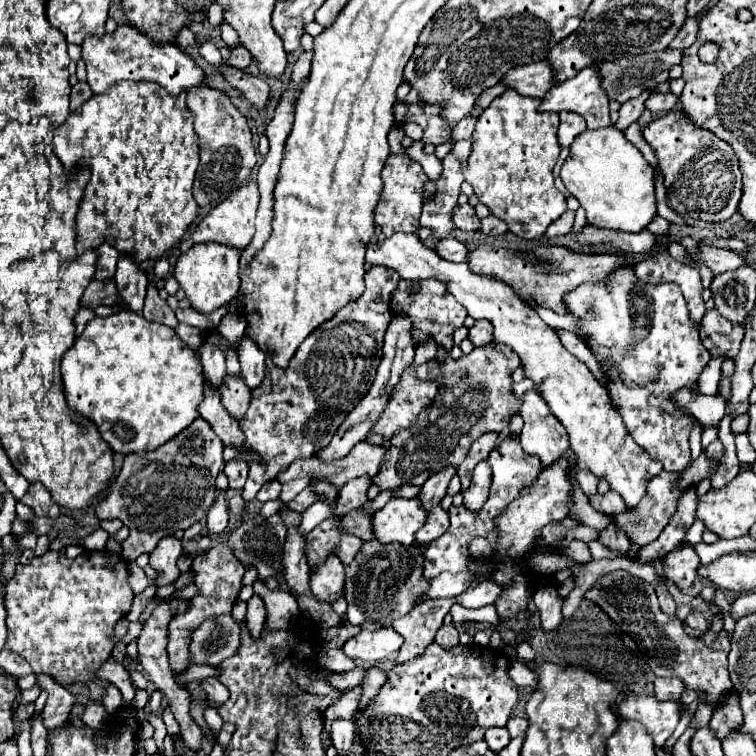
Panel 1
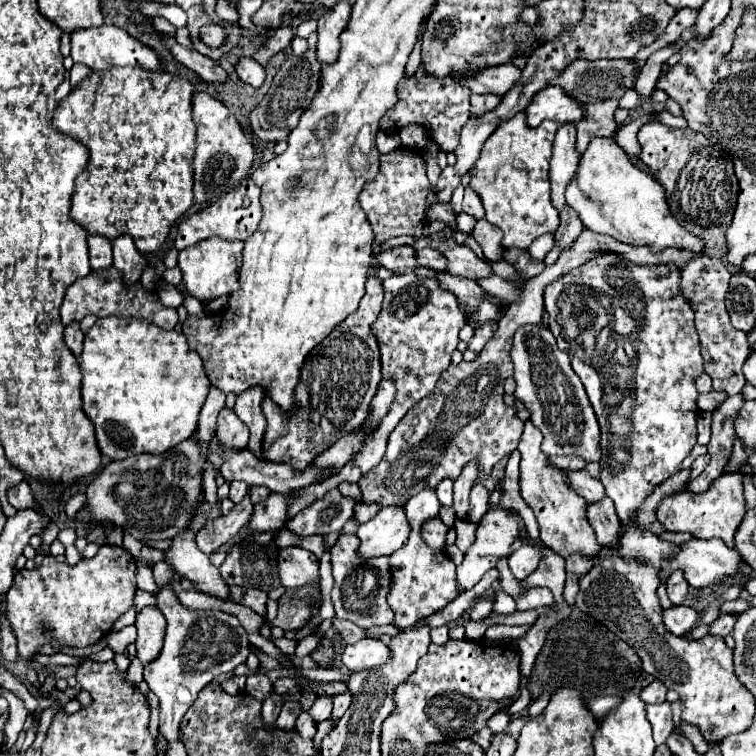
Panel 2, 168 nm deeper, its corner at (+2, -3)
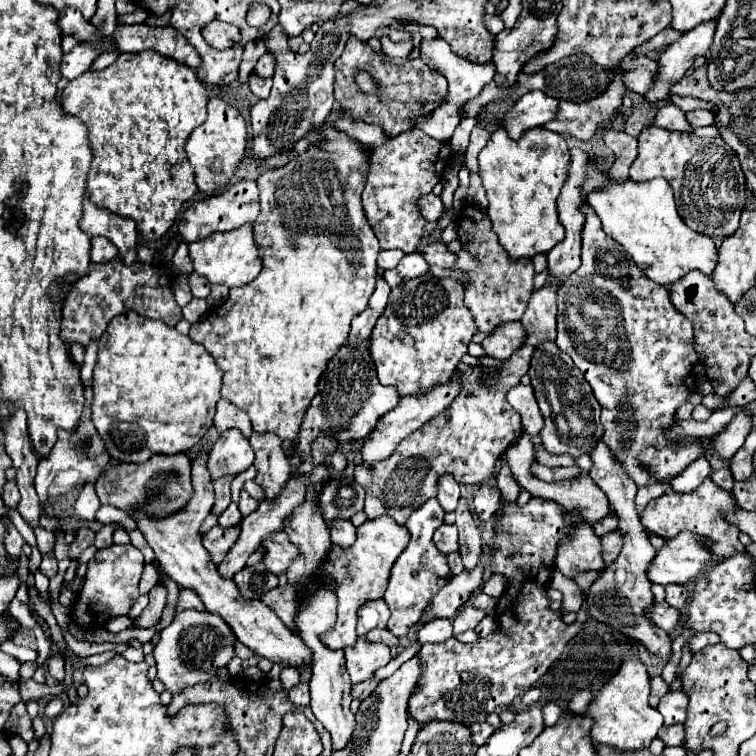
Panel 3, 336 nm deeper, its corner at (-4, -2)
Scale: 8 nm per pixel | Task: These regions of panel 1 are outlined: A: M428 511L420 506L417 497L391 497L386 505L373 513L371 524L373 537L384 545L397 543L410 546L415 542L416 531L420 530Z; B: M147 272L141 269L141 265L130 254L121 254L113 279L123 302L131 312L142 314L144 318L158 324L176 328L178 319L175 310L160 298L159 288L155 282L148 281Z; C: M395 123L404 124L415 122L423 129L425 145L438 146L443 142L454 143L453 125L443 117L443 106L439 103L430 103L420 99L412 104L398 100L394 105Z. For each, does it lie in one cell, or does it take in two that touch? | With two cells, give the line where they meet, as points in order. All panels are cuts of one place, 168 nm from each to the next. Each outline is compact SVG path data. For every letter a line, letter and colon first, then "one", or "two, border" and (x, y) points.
A: one
B: two, border (149, 282), (146, 286), (141, 313)
C: one

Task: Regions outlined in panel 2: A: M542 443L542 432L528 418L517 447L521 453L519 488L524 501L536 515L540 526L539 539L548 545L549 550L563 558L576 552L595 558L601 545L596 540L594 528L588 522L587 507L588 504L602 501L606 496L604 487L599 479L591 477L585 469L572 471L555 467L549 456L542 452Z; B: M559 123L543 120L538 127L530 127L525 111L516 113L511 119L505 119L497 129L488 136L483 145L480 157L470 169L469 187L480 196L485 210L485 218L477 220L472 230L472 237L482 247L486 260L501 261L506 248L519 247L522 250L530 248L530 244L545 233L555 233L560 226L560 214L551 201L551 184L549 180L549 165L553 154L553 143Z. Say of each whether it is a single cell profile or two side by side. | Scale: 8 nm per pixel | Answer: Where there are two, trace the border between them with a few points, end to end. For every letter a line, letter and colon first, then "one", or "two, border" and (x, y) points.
A: two, border (567, 470), (566, 481), (579, 496), (589, 503)
B: two, border (485, 217), (502, 234), (500, 243), (505, 248)

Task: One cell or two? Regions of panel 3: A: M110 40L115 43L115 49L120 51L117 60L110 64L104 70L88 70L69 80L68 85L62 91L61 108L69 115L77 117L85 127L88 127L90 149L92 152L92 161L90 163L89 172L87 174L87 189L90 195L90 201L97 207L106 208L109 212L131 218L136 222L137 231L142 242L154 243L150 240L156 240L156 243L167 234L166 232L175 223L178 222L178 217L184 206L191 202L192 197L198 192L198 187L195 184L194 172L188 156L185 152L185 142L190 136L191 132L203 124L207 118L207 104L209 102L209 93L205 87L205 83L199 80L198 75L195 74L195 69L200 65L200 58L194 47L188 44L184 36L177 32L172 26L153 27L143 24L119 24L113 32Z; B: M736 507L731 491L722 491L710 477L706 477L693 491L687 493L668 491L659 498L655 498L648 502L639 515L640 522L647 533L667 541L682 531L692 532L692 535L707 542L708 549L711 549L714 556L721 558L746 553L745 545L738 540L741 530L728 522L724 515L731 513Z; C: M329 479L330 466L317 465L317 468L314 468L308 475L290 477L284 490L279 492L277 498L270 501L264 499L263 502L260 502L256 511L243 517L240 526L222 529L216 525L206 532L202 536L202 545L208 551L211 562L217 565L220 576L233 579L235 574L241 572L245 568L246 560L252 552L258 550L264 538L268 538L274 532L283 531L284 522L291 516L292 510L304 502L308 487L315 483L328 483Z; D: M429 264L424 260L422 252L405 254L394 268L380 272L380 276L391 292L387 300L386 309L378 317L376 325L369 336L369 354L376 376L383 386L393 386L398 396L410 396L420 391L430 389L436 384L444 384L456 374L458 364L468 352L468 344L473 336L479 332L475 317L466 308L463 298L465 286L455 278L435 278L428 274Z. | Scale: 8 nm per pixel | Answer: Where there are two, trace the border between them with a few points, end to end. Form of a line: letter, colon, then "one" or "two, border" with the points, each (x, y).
A: two, border (120, 53), (155, 49), (159, 53), (172, 57), (194, 69)
B: one
C: two, border (238, 527), (239, 532), (236, 541), (216, 564)
D: two, border (427, 273), (405, 280), (391, 289)

